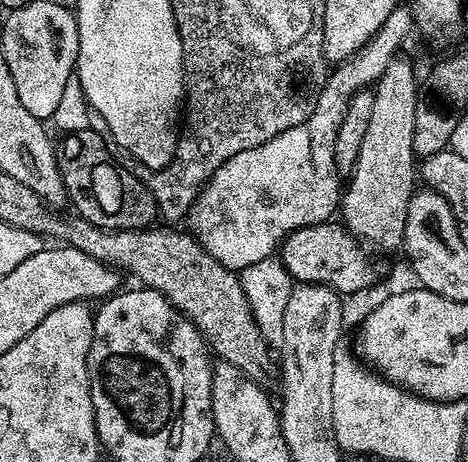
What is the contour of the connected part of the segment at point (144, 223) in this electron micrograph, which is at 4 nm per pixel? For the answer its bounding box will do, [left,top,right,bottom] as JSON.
[56,127,159,229]

